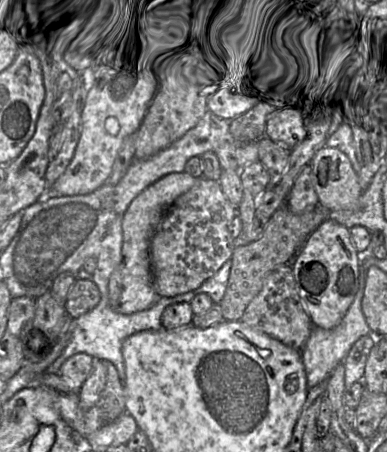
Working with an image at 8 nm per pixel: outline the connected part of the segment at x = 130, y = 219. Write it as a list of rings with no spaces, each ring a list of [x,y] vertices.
[[[186,169],[171,172],[145,188],[129,205],[123,219],[122,262],[109,278],[109,303],[121,314],[132,314],[150,308],[162,297],[156,287],[150,260],[151,239],[164,214],[176,199],[189,191],[199,178]]]

